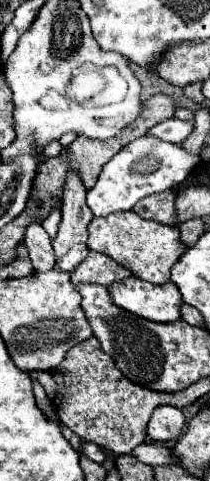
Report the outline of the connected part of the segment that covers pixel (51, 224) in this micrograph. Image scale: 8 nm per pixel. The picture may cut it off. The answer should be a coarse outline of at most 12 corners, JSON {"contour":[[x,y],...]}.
{"contour":[[59,207],[47,215],[43,221],[43,229],[51,239],[59,229],[61,211]]}

